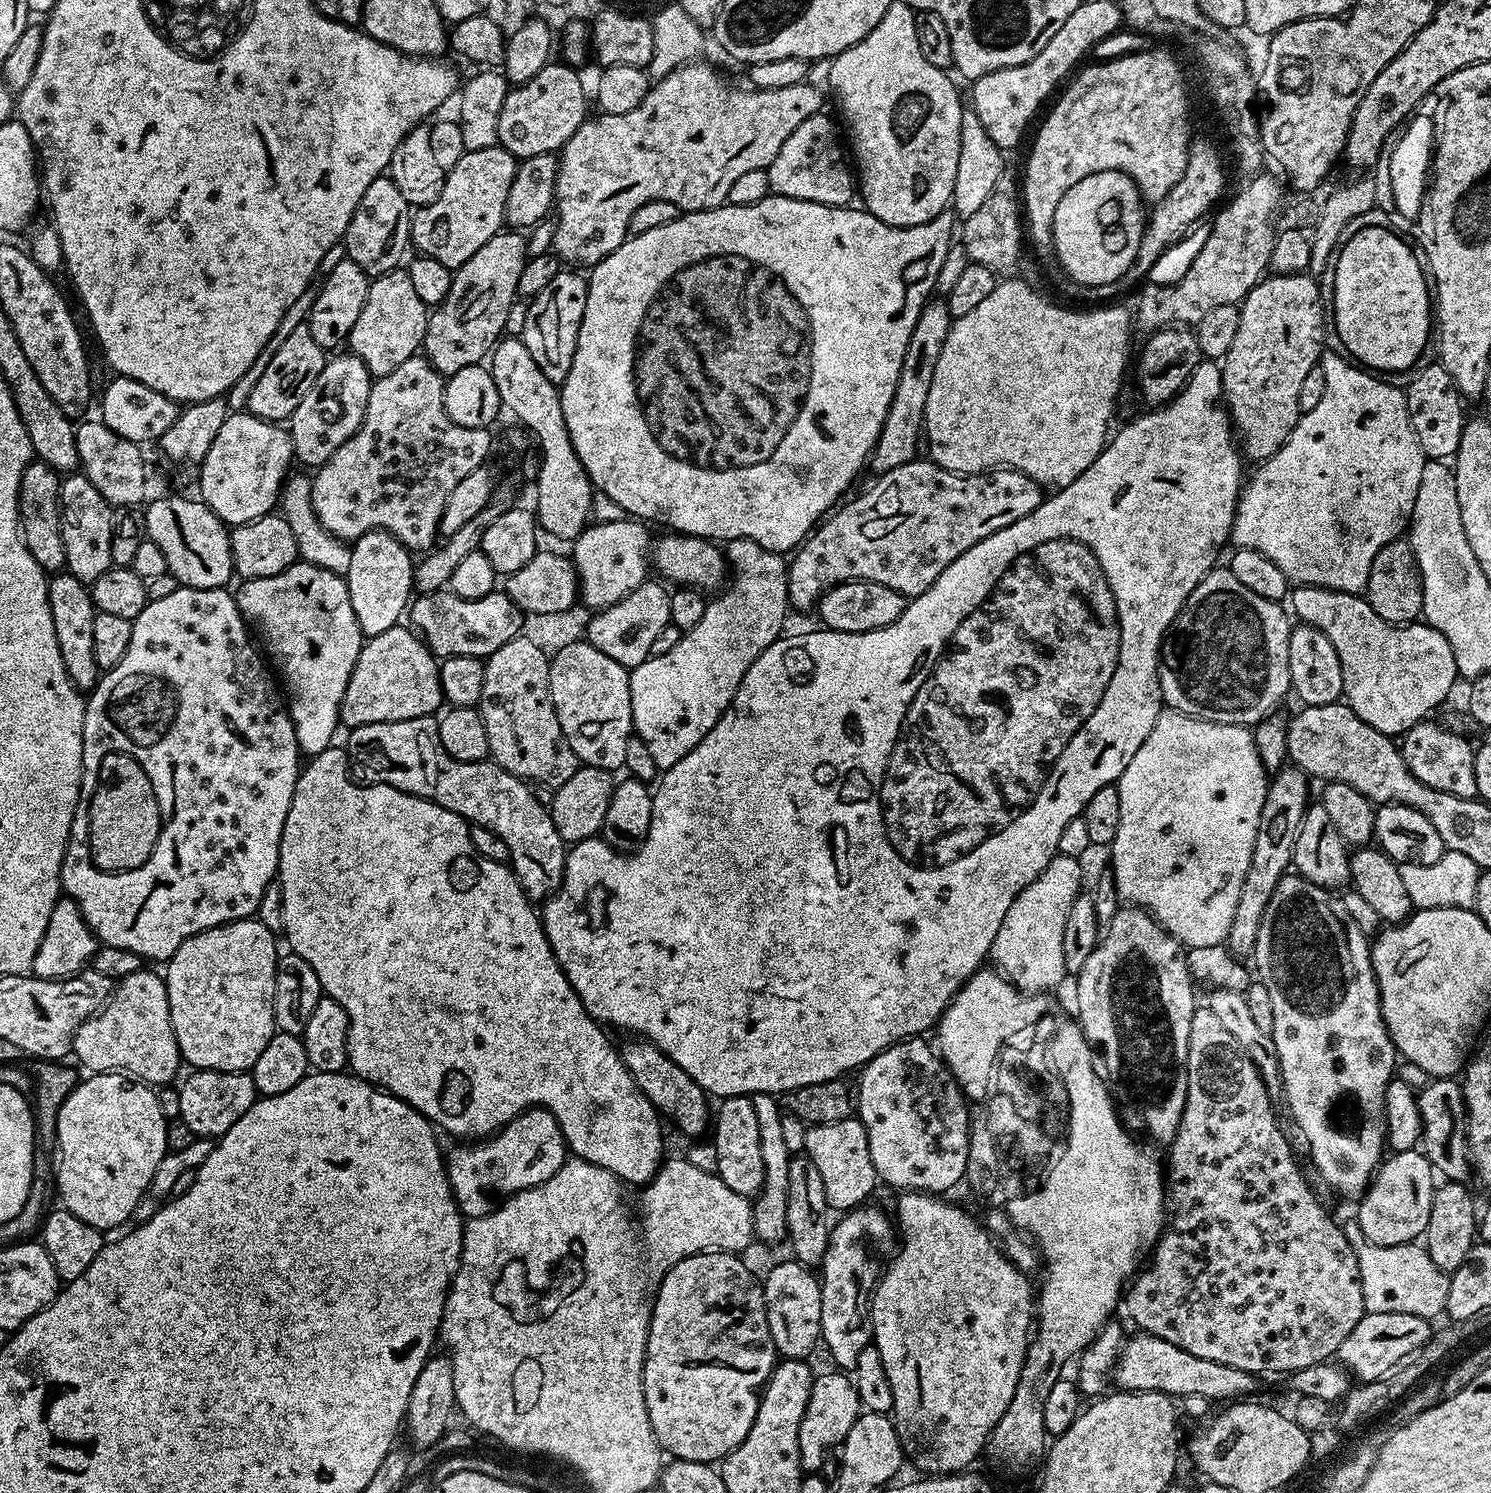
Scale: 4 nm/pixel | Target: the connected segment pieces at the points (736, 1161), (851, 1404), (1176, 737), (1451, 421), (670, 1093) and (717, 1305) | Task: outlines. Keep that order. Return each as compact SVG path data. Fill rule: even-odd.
M725 1096L719 1101L720 1109L714 1112L714 1132L716 1128L716 1175L738 1194L749 1198L755 1197L760 1190L760 1183L764 1180L764 1167L762 1166L762 1146L758 1142L758 1117L754 1114L752 1096Z
M831 1370L815 1377L810 1390L810 1402L806 1402L806 1414L802 1414L802 1426L798 1426L798 1454L800 1467L805 1473L816 1474L820 1467L843 1444L850 1426L861 1414L858 1390L852 1384L851 1375L840 1370Z
M1161 711L1146 742L1138 746L1138 754L1130 758L1126 770L1116 784L1118 802L1122 802L1122 815L1118 822L1118 834L1114 834L1110 845L1112 851L1110 871L1116 883L1116 893L1120 895L1121 901L1143 908L1174 939L1188 948L1224 944L1228 938L1230 922L1234 922L1234 906L1238 906L1238 894L1242 894L1242 878L1246 878L1246 866L1250 866L1250 854L1254 850L1254 834L1258 834L1258 818L1262 814L1269 779L1269 773L1265 772L1258 758L1251 727L1243 724L1219 724L1209 720L1197 720L1195 716L1187 716L1184 712Z
M1432 362L1422 368L1415 373L1417 376L1409 382L1408 388L1406 387L1408 417L1425 457L1429 460L1447 461L1455 457L1458 442L1462 438L1466 419L1465 401L1454 386L1454 378L1450 378L1450 374L1440 363Z
M628 1038L624 1045L619 1045L618 1051L626 1070L630 1070L630 1078L634 1078L638 1090L646 1094L646 1098L655 1106L661 1117L668 1119L669 1116L676 1123L677 1130L685 1132L688 1136L700 1136L707 1128L709 1131L708 1093L702 1086L698 1086L698 1082L694 1082L694 1078L690 1078L690 1074L686 1074L686 1070L678 1067L657 1044L653 1044L647 1038Z
M699 1252L690 1258L682 1258L671 1270L664 1275L664 1280L656 1290L656 1299L652 1302L652 1321L648 1327L648 1341L646 1342L646 1354L644 1355L644 1397L646 1398L646 1410L650 1414L650 1426L656 1435L656 1441L660 1443L669 1457L677 1460L689 1460L690 1462L702 1462L712 1464L729 1456L733 1450L750 1434L750 1426L754 1426L754 1414L760 1405L760 1394L764 1384L770 1378L773 1368L778 1363L778 1353L774 1342L770 1338L770 1326L766 1322L766 1306L764 1305L764 1285L756 1276L740 1261L739 1255L731 1252Z

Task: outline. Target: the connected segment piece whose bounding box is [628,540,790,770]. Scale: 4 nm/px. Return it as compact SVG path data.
M753 540L727 541L726 560L731 568L730 579L717 600L708 600L706 614L702 614L698 626L683 633L678 646L673 646L666 654L649 656L646 662L628 674L632 727L635 735L646 742L646 750L650 750L660 770L674 766L674 762L682 762L682 758L686 758L686 754L690 754L690 750L710 734L724 711L731 708L734 694L738 694L738 686L742 686L742 678L746 678L746 670L750 670L756 659L785 631L784 619L790 613L789 561L781 553L766 550Z

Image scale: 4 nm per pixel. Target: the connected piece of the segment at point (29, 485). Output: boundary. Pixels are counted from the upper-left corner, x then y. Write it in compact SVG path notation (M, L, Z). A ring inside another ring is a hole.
M33 459L22 474L18 510L20 511L20 535L30 550L34 562L44 568L45 573L56 574L66 565L66 550L62 546L60 525L60 481L61 473L40 459Z

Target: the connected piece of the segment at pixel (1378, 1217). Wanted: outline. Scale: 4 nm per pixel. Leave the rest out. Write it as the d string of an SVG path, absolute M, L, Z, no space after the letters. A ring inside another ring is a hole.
M1423 1151L1389 1155L1359 1197L1360 1209L1354 1212L1354 1218L1360 1223L1364 1237L1378 1246L1398 1246L1419 1241L1430 1222L1434 1191L1432 1176L1434 1177L1434 1169Z

